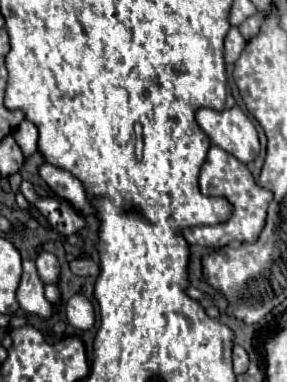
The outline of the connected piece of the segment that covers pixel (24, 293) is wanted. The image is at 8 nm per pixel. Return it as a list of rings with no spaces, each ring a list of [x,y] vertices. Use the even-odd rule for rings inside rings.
[[[31,258],[23,260],[23,276],[21,276],[21,284],[17,290],[17,300],[25,312],[31,312],[31,314],[37,314],[43,318],[51,316],[53,306],[51,306],[51,302],[45,300],[43,282],[41,282],[41,278],[35,270],[35,262]]]

